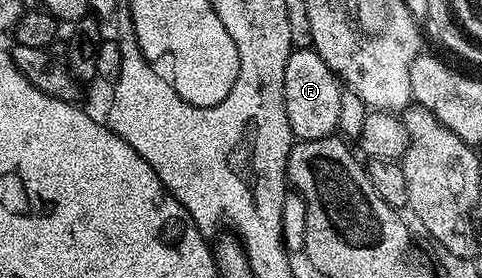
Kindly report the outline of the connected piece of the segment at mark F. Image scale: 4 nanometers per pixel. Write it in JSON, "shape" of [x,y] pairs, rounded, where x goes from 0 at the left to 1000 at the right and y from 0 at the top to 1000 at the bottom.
{"shape":[[[651,173],[606,176],[600,216],[591,230],[591,403],[600,417],[600,460],[606,486],[618,507],[639,511],[660,496],[683,496],[701,471],[710,338],[703,284],[695,277],[683,230],[674,230],[674,216],[666,216],[666,201]]]}

